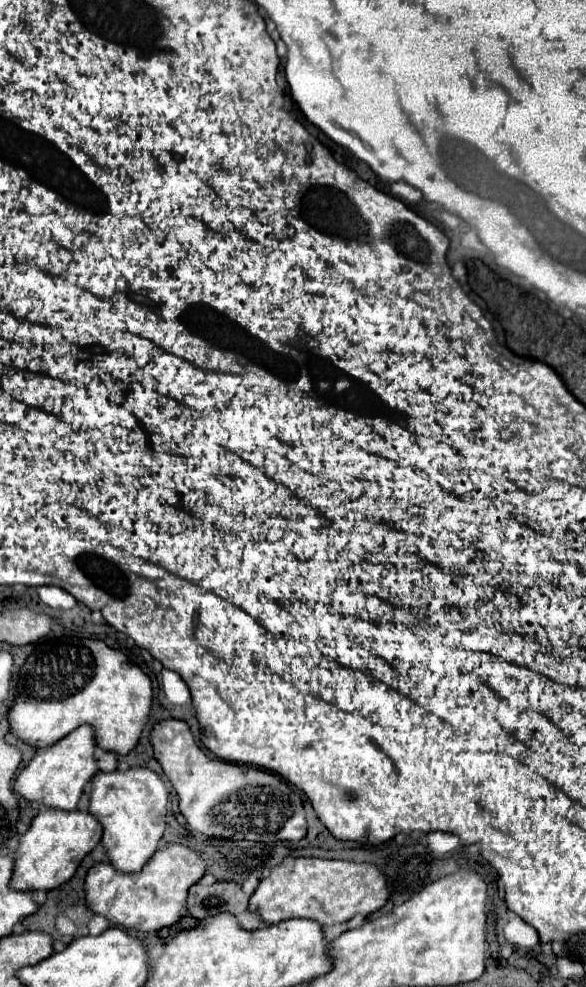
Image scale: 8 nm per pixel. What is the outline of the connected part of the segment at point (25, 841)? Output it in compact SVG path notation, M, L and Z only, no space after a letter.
M45 809L41 811L25 835L21 835L19 849L15 853L15 873L11 879L11 887L19 891L49 891L69 881L77 871L81 859L93 851L93 847L101 841L103 827L101 823L87 811L59 811Z

